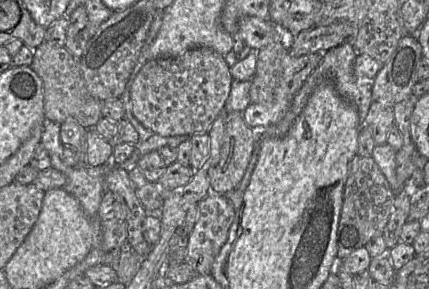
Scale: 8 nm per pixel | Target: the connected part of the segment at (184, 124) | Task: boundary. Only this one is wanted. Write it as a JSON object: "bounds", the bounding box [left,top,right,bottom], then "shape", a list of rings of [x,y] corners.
{"bounds":[132,48,232,136],"shape":[[[192,48],[176,57],[152,58],[143,65],[132,84],[132,113],[146,129],[160,136],[208,133],[214,120],[224,110],[232,80],[224,57],[210,48]]]}

